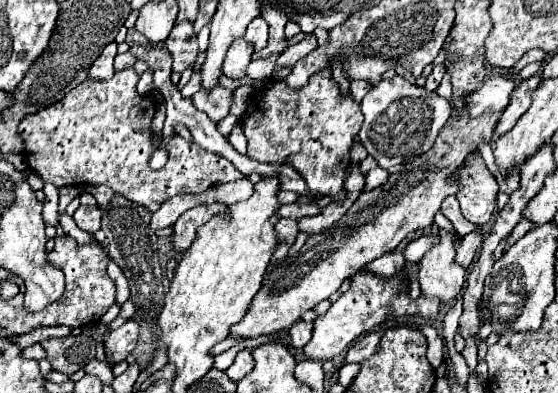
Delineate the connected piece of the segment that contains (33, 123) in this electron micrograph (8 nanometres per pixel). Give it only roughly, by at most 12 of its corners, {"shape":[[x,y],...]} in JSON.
{"shape":[[133,67],[21,121],[55,187],[107,185],[157,211],[243,173],[199,143],[157,145]]}

